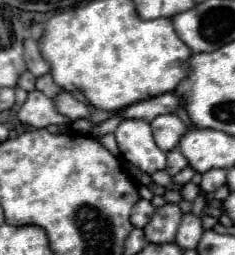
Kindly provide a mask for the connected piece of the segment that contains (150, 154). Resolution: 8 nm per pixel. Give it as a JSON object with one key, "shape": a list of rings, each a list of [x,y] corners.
{"shape":[[[123,119],[115,129],[119,153],[143,173],[153,175],[165,169],[165,153],[155,145],[151,125],[141,119]]]}

